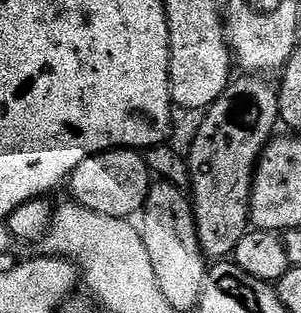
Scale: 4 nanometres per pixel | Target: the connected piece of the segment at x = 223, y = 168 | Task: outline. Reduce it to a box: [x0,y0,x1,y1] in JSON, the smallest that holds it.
[186,75,280,259]

